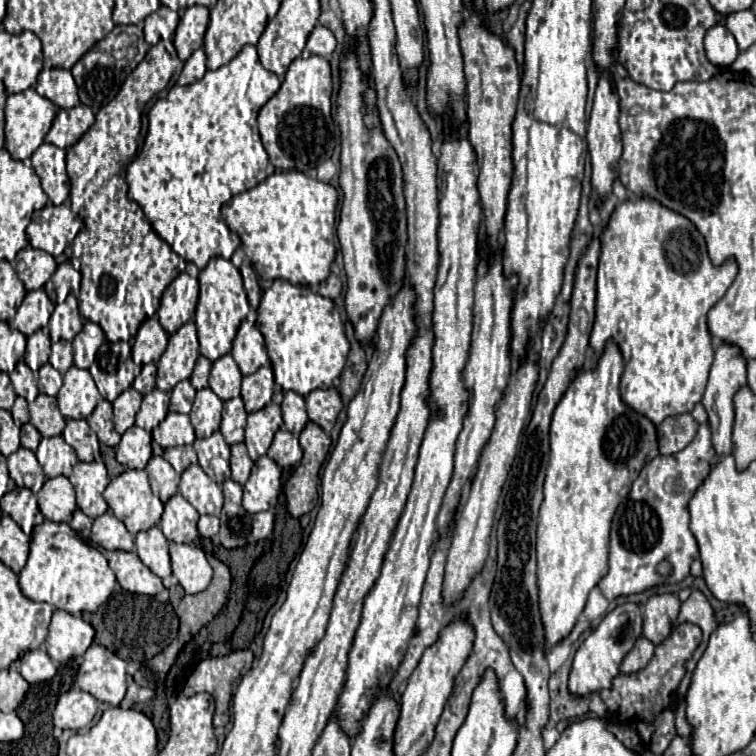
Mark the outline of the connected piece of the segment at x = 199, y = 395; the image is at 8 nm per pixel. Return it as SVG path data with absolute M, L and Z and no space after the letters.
M202 388L196 392L190 410L196 438L206 438L220 428L220 412L222 412L222 400L210 388Z

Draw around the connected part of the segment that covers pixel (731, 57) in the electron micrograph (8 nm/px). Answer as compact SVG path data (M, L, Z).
M716 24L708 28L704 36L706 56L716 66L730 66L738 56L738 46L734 36L726 30L724 24Z

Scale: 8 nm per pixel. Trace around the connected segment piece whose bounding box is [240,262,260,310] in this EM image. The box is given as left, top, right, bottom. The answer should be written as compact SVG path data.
M248 262L240 266L240 274L242 274L242 278L244 278L244 290L246 290L250 308L256 310L256 308L258 308L258 302L260 302L260 286L258 286L256 274L254 274L254 270L252 270L252 266L250 266Z

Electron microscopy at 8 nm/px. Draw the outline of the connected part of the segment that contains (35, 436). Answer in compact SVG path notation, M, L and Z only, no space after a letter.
M24 424L22 426L22 446L28 450L36 450L38 442L40 442L40 432L32 426L32 424Z

